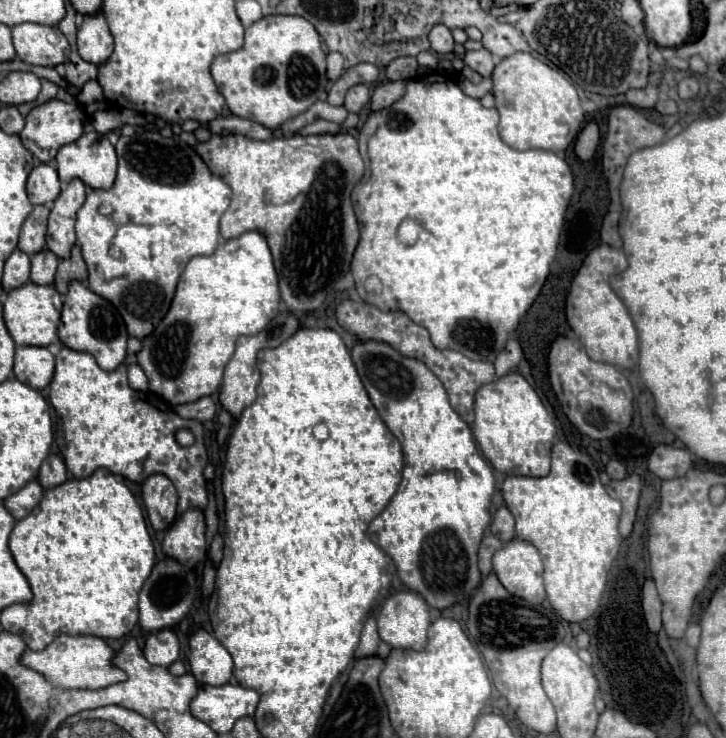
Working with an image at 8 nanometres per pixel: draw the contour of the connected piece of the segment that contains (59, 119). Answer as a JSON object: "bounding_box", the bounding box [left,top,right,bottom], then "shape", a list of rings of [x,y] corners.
{"bounding_box":[20,98,86,162],"shape":[[[52,98],[40,106],[34,106],[30,110],[30,114],[26,116],[26,126],[20,132],[22,144],[40,160],[40,162],[52,162],[58,148],[64,144],[70,144],[74,140],[78,140],[84,132],[84,120],[86,114],[82,110],[80,104],[70,104],[58,98]]]}

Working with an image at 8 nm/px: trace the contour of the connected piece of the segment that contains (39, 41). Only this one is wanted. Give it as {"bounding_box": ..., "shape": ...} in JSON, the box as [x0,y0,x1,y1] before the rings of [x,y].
{"bounding_box":[12,24,70,66],"shape":[[[18,24],[12,28],[16,54],[32,66],[56,66],[66,62],[70,44],[56,26]]]}

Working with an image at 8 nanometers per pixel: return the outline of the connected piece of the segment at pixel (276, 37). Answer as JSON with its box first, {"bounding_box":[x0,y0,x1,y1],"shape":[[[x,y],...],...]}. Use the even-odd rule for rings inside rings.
{"bounding_box":[212,16,326,128],"shape":[[[264,16],[246,28],[246,42],[240,50],[216,56],[212,62],[212,78],[220,84],[220,92],[232,114],[264,124],[266,128],[280,128],[282,122],[306,112],[316,100],[326,96],[326,54],[322,50],[320,34],[302,16]]]}

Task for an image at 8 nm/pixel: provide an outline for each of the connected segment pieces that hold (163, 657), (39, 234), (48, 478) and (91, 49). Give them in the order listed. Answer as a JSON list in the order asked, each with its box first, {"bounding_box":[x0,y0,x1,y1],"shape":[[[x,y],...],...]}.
[{"bounding_box":[144,629,180,668],"shape":[[[163,629],[148,636],[144,646],[144,656],[154,666],[168,668],[180,656],[179,640],[172,629]]]},{"bounding_box":[18,206,48,256],"shape":[[[34,206],[32,214],[26,218],[22,230],[20,230],[20,242],[18,248],[30,256],[46,248],[46,220],[48,220],[48,208],[46,206]]]},{"bounding_box":[38,454,68,488],"shape":[[[50,454],[40,466],[38,482],[42,482],[44,488],[52,488],[52,486],[62,484],[66,478],[68,478],[68,472],[66,472],[66,466],[64,466],[64,460],[56,454]]]},{"bounding_box":[78,12,114,64],"shape":[[[102,12],[84,14],[84,24],[78,28],[78,54],[88,62],[102,64],[114,50],[112,34]]]}]

